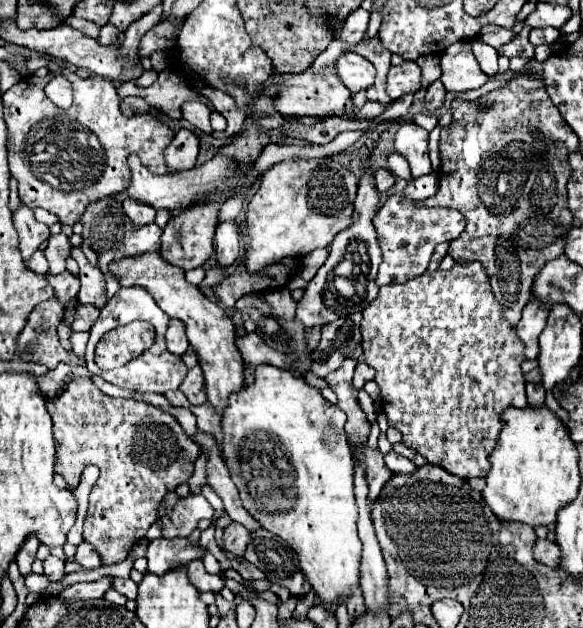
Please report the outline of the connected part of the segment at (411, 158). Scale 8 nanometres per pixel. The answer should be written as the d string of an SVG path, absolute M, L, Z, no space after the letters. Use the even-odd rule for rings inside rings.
M403 123L395 135L395 149L409 161L415 179L433 173L427 153L427 139L427 131L415 123Z

